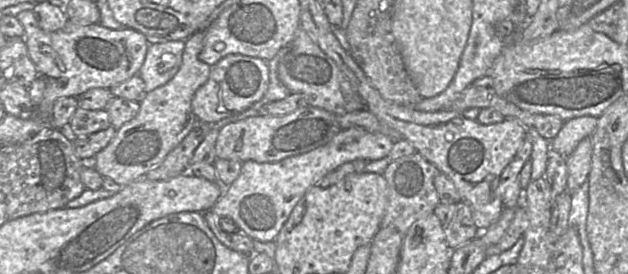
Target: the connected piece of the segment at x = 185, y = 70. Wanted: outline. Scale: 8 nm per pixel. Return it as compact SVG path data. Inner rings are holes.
M207 29L196 31L186 39L178 72L166 84L146 93L135 118L118 128L111 142L94 157L93 167L103 177L122 187L144 178L192 130L197 117L191 102L195 92L207 82L212 68L199 59Z

